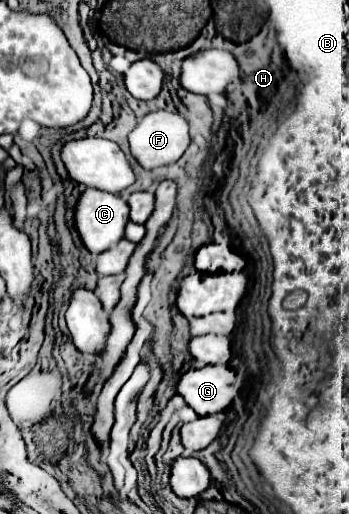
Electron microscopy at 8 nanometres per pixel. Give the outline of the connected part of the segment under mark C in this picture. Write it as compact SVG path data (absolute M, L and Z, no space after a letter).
M87 188L77 204L77 212L75 212L75 226L81 234L83 244L89 248L89 252L93 256L99 256L101 252L109 250L111 246L119 244L125 238L125 226L129 222L129 204L127 200L123 200L117 194L111 192L103 192L97 188Z

